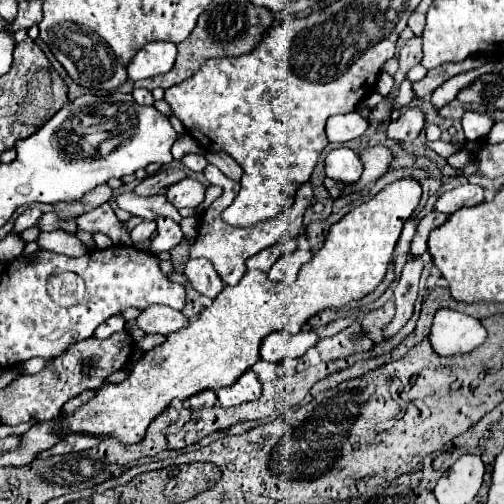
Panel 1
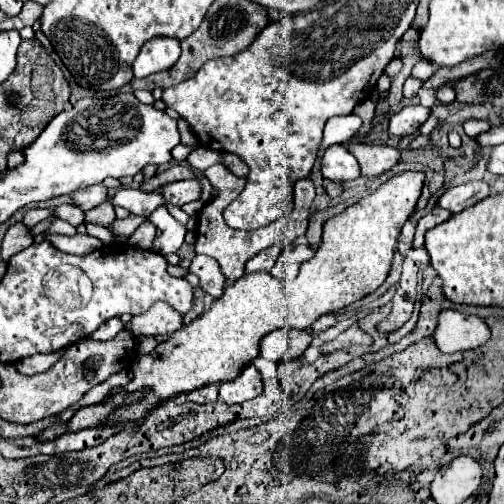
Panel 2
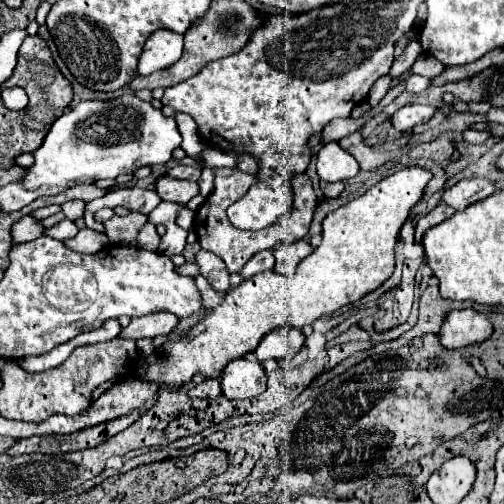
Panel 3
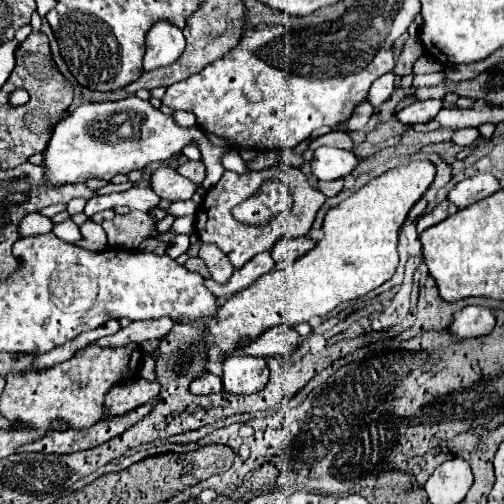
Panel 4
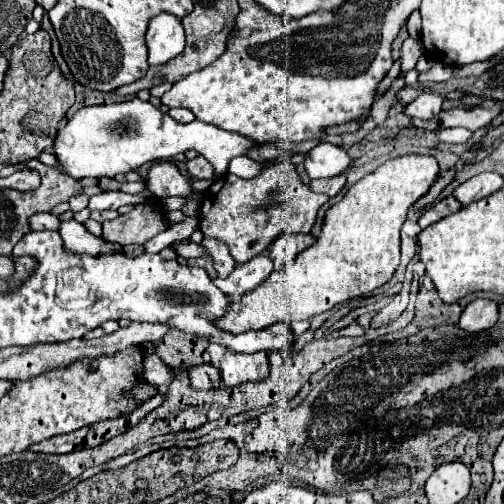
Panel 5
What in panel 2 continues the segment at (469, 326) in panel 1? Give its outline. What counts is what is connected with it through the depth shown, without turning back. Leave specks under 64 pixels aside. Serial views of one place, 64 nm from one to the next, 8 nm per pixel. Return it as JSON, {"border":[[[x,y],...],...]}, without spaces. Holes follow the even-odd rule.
{"border":[[[442,310],[434,332],[434,342],[440,352],[454,354],[474,350],[490,338],[490,328],[478,316],[462,314],[458,310]]]}

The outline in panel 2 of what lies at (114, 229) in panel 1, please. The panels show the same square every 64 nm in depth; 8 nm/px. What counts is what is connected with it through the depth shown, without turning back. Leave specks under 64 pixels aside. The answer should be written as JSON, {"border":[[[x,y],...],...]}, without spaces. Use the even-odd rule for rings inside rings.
{"border":[[[104,202],[100,204],[98,208],[94,210],[88,210],[84,214],[84,222],[92,222],[92,224],[98,224],[98,226],[104,226],[104,228],[110,228],[110,224],[116,220],[116,214],[114,214],[114,206]]]}

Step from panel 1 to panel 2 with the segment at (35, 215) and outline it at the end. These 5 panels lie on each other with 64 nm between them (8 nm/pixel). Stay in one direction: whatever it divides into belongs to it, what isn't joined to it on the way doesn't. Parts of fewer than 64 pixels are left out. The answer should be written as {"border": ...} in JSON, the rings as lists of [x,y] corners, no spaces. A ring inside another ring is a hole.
{"border":[[[36,208],[36,210],[28,210],[26,214],[24,214],[24,226],[28,226],[28,228],[32,228],[32,226],[36,226],[40,220],[44,220],[44,218],[48,218],[52,214],[52,210],[40,210],[40,208]]]}

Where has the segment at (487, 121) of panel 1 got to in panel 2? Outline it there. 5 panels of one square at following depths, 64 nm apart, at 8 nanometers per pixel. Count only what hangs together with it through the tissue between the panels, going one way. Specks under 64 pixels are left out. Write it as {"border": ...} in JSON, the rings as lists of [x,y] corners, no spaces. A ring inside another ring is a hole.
{"border":[[[472,118],[472,120],[464,122],[464,132],[470,138],[476,138],[476,136],[480,136],[486,130],[490,130],[490,122],[488,120],[476,120],[476,118]]]}

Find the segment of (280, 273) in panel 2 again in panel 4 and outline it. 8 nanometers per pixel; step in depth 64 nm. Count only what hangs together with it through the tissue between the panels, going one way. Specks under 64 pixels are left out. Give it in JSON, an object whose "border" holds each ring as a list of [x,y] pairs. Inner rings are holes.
{"border":[[[304,236],[304,238],[280,238],[272,248],[272,258],[276,260],[276,270],[290,268],[294,264],[294,260],[304,256],[312,248],[314,248],[314,242],[308,236]]]}

